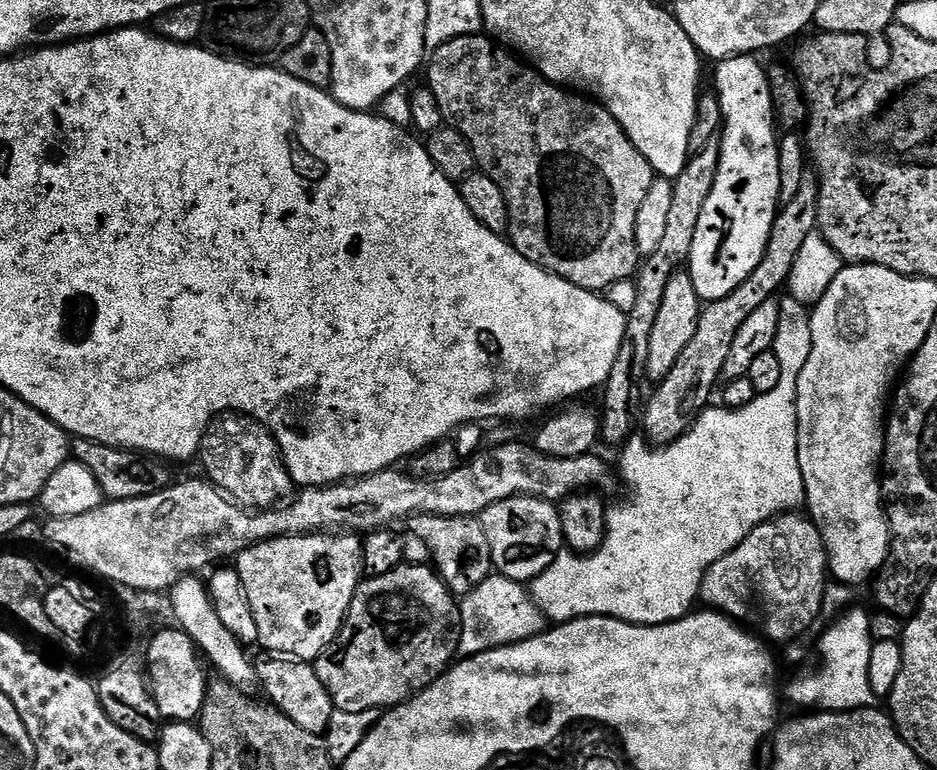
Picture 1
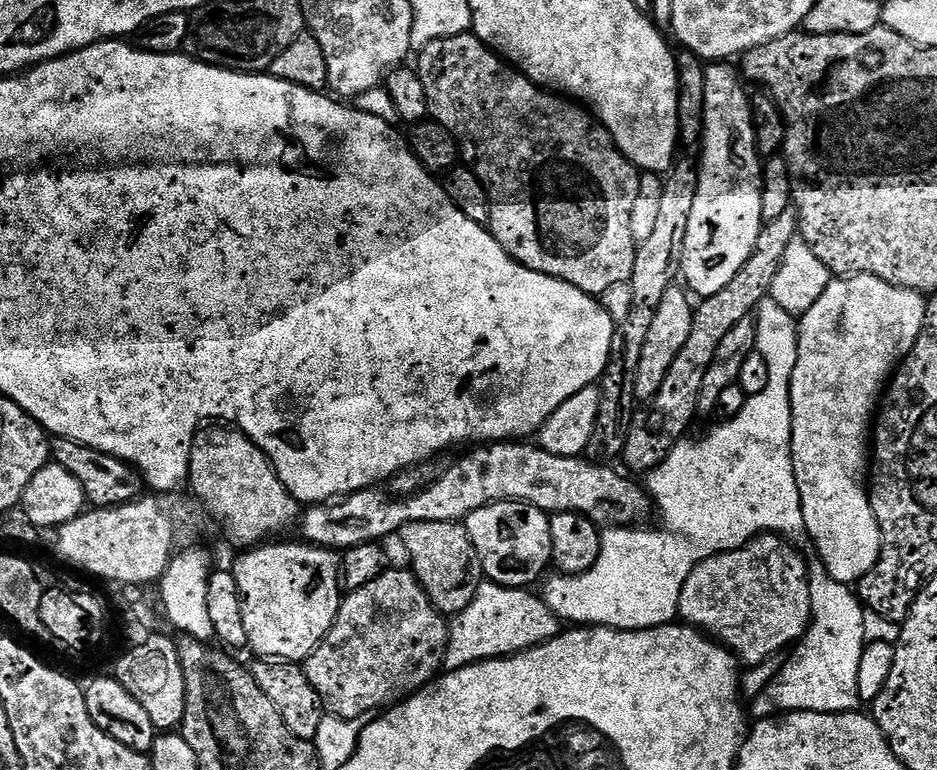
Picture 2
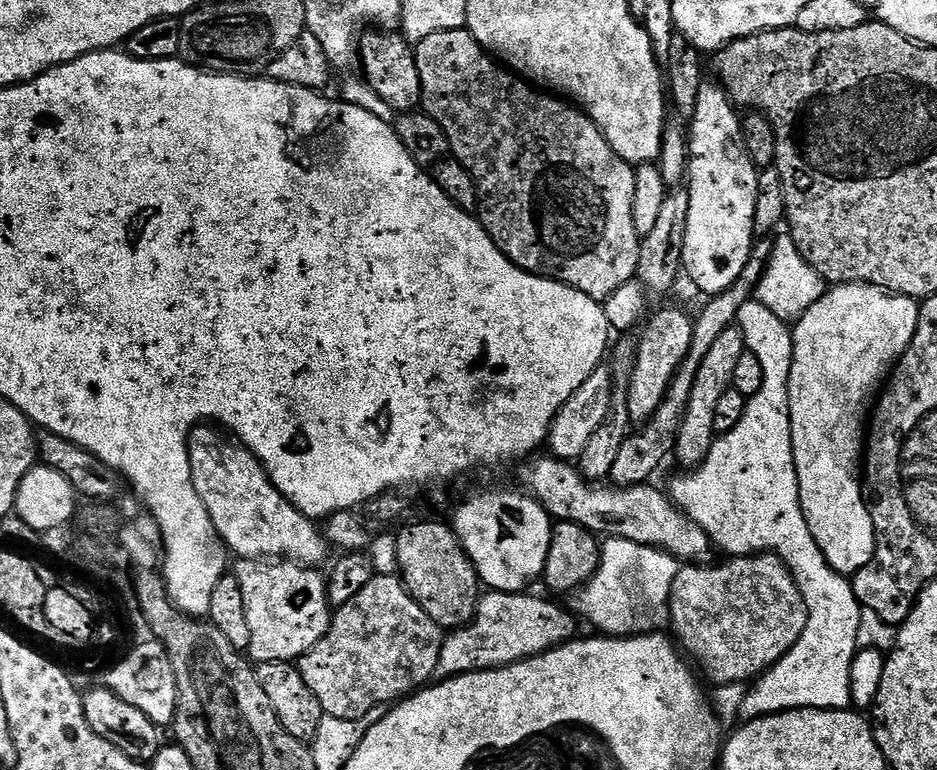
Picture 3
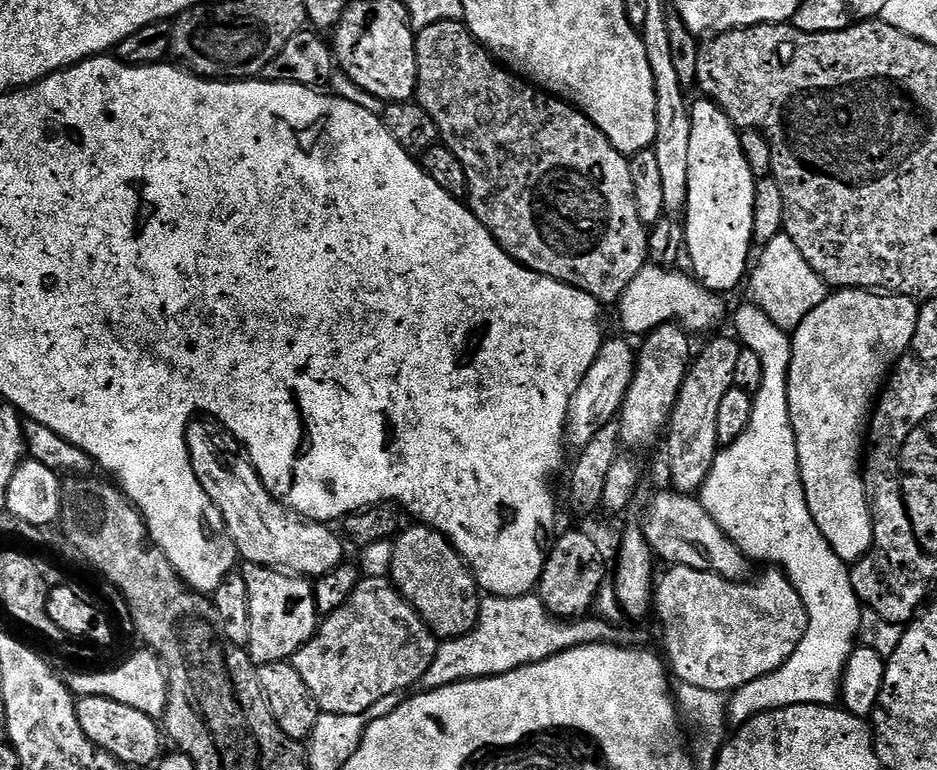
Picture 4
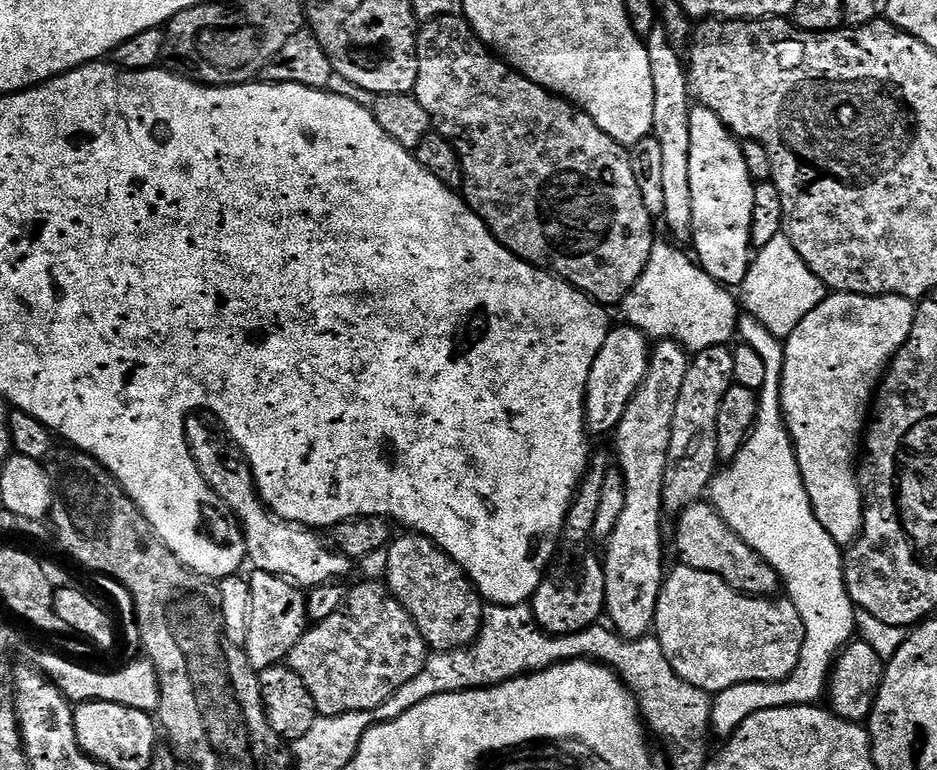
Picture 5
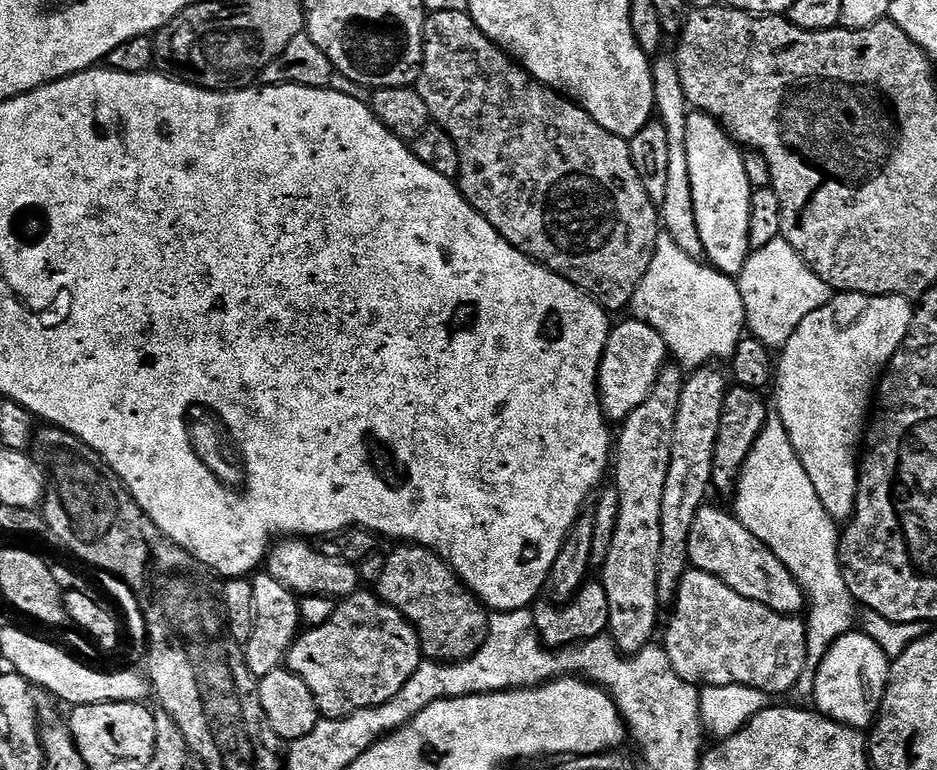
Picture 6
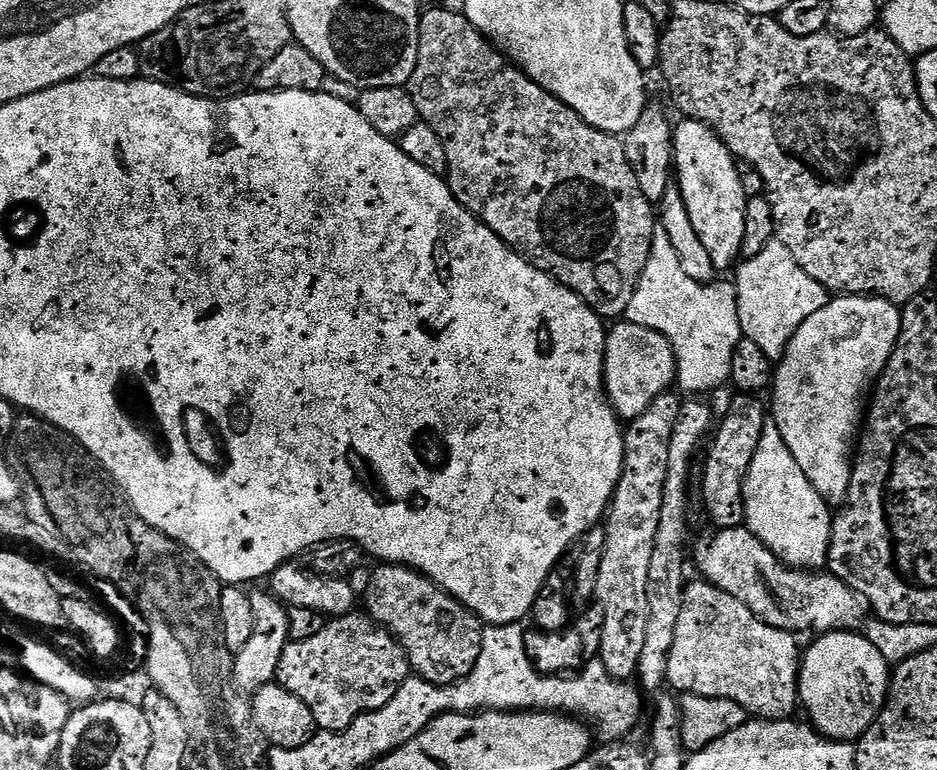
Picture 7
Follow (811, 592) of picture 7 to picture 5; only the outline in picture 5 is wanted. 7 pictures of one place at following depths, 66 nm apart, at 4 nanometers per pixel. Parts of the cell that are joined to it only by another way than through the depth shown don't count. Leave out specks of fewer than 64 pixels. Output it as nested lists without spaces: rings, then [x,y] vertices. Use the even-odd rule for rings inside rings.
[[[711,503],[691,504],[679,513],[676,524],[676,552],[689,568],[718,574],[737,592],[768,598],[778,588],[776,571],[749,544],[742,542]]]

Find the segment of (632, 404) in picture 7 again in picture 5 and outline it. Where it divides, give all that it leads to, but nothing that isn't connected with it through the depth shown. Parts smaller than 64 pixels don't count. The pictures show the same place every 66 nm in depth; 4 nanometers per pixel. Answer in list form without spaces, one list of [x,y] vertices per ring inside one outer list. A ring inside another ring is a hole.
[[[623,326],[613,327],[608,333],[606,342],[602,342],[602,350],[598,350],[598,358],[594,358],[594,366],[590,370],[588,391],[584,394],[584,411],[586,427],[589,433],[611,433],[622,418],[630,398],[642,386],[648,373],[649,337],[636,328]]]

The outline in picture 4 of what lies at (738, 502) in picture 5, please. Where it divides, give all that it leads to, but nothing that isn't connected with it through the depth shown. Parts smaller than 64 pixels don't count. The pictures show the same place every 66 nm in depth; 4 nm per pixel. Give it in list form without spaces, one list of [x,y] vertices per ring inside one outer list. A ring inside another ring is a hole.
[[[762,384],[756,391],[748,428],[735,442],[721,447],[716,453],[716,461],[706,482],[700,487],[698,499],[712,521],[742,549],[749,561],[765,560],[768,566],[775,566],[787,576],[794,590],[798,590],[808,615],[808,629],[804,640],[798,650],[790,654],[788,661],[777,672],[766,674],[731,693],[728,702],[729,725],[745,724],[752,716],[773,712],[775,708],[799,704],[835,705],[842,692],[844,668],[852,657],[854,645],[860,635],[862,605],[852,585],[849,565],[842,558],[838,558],[834,550],[830,550],[830,542],[822,538],[822,530],[818,530],[810,514],[810,506],[806,506],[796,435],[788,409],[788,384],[780,384],[780,388],[772,388],[772,384]]]

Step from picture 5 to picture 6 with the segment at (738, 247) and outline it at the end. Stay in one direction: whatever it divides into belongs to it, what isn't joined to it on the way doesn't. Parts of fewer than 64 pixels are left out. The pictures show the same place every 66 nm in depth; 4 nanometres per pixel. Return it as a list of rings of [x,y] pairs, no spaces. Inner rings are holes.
[[[695,110],[688,114],[686,138],[696,152],[712,160],[712,168],[698,172],[698,183],[693,190],[697,229],[704,243],[707,263],[726,276],[739,277],[750,255],[748,223],[752,220],[752,184],[740,157],[741,149],[712,116]]]

